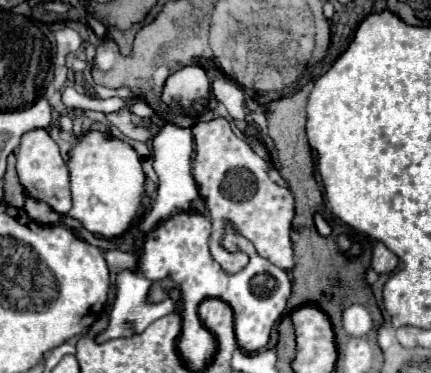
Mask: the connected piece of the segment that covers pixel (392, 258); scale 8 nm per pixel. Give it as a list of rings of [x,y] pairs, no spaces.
[[[382,242],[374,246],[374,256],[372,256],[372,268],[378,274],[392,274],[398,266],[398,256],[392,254]]]

